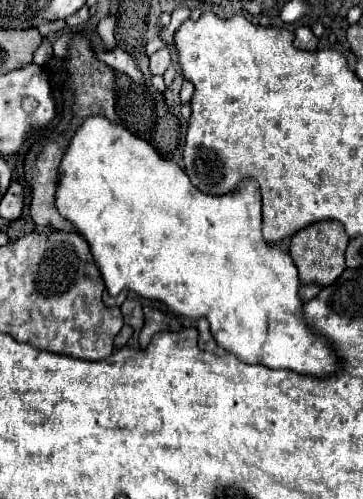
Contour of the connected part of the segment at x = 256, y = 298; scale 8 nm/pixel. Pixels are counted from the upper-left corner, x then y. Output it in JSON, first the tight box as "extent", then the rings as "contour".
{"extent":[55,116,337,376],"contour":[[[93,116],[93,120],[83,120],[73,136],[69,146],[65,148],[61,166],[59,166],[59,182],[57,182],[57,192],[55,192],[55,206],[59,210],[59,214],[73,224],[73,228],[87,240],[91,256],[101,272],[101,278],[105,280],[105,286],[109,290],[111,296],[117,296],[121,290],[133,290],[137,296],[147,298],[147,300],[157,300],[161,304],[167,306],[167,310],[175,316],[183,316],[183,318],[191,318],[191,320],[199,320],[205,318],[209,322],[211,334],[215,336],[217,344],[221,348],[225,348],[227,352],[233,352],[235,356],[239,356],[243,362],[247,364],[263,364],[267,368],[285,368],[285,370],[293,370],[293,372],[301,372],[301,374],[313,374],[313,376],[327,376],[333,374],[337,370],[337,362],[335,356],[331,354],[329,344],[315,336],[309,326],[305,324],[303,316],[301,316],[301,298],[299,298],[299,278],[297,278],[297,268],[291,260],[289,254],[281,252],[275,246],[269,246],[263,242],[262,235],[262,201],[259,194],[259,186],[255,180],[243,180],[237,190],[223,194],[223,196],[207,196],[203,192],[199,192],[187,178],[187,174],[173,162],[173,160],[165,160],[157,154],[157,150],[145,142],[143,138],[131,134],[123,124],[111,122],[105,116]]]}

